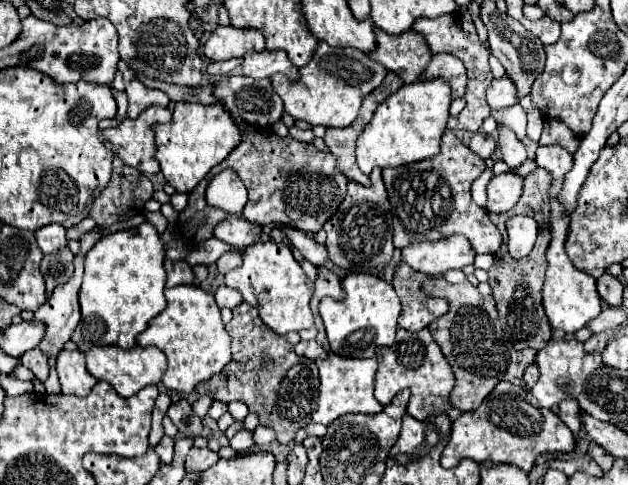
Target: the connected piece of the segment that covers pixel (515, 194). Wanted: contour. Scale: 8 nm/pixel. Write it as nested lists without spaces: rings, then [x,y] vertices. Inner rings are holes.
[[[502,173],[492,177],[486,191],[488,191],[486,209],[490,213],[504,213],[518,203],[522,195],[522,179],[514,173]]]

